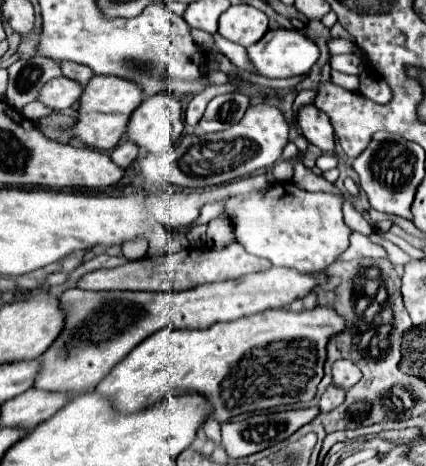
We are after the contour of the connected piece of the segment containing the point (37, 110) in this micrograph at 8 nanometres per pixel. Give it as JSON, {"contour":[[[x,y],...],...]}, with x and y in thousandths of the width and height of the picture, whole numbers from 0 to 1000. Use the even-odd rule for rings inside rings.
{"contour":[[[77,219],[77,223],[63,223],[54,236],[49,236],[68,258],[92,258],[101,249],[115,249],[124,236],[96,219]]]}

